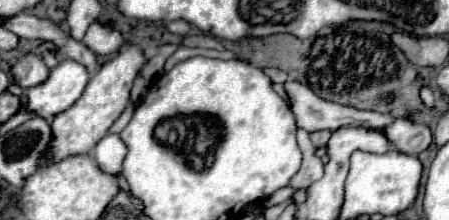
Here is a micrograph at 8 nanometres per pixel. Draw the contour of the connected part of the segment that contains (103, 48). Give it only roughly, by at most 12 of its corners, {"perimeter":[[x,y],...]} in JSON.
{"perimeter":[[93,21],[83,43],[97,55],[111,55],[127,41],[101,21]]}

